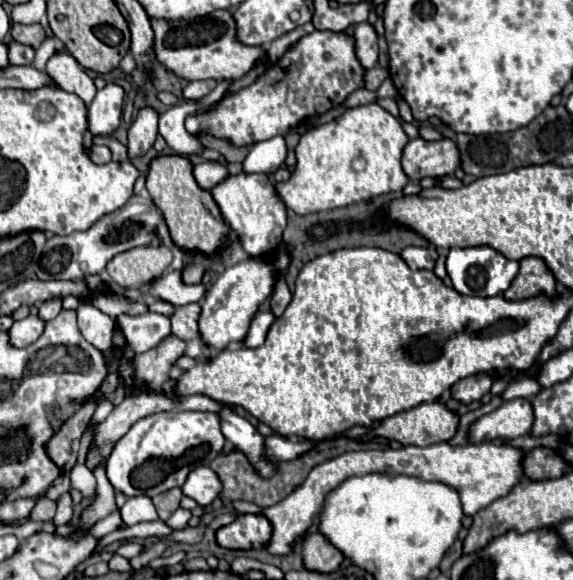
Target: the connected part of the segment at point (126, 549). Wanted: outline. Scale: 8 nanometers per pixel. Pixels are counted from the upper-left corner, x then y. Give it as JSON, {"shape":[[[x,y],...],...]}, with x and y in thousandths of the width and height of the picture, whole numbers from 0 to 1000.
{"shape":[[[223,936],[223,940],[213,940],[202,953],[213,957],[213,960],[220,960],[220,964],[230,964],[230,960],[244,957],[248,950],[251,950],[251,940],[244,940],[244,936]]]}

